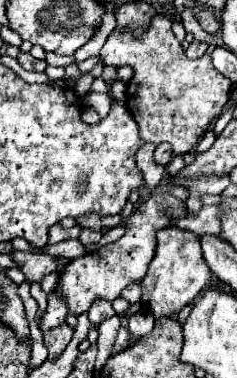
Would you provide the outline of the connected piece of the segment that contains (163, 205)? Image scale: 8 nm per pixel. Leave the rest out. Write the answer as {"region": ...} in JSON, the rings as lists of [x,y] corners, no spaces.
{"region":[[[157,191],[149,199],[137,205],[137,209],[127,219],[127,231],[125,235],[99,249],[99,253],[87,253],[79,259],[73,259],[65,265],[57,289],[65,293],[65,301],[69,305],[69,313],[81,315],[85,313],[95,299],[107,299],[113,301],[121,295],[121,291],[131,285],[133,281],[139,281],[145,277],[149,261],[153,259],[153,249],[157,247],[157,229],[165,229],[169,225],[175,225],[185,215],[185,199],[173,197],[171,193]]]}

